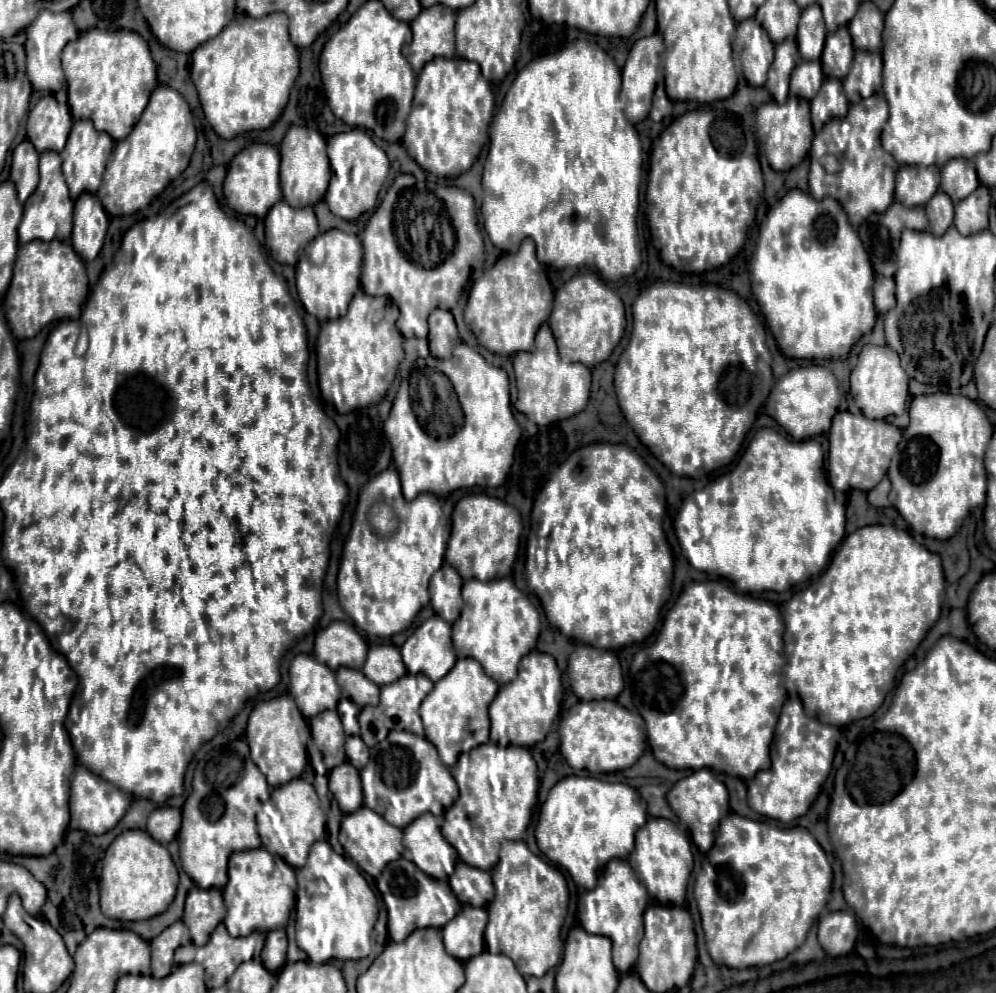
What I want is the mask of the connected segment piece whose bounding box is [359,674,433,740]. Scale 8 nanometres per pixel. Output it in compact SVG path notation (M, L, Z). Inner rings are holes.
M405 674L403 678L399 678L397 682L393 684L387 684L387 686L381 686L380 690L380 701L377 706L364 707L359 714L360 724L360 736L363 740L363 720L361 716L373 716L379 732L388 736L391 730L397 730L399 724L399 730L407 730L407 732L413 732L417 736L423 736L423 722L419 718L419 706L423 702L423 698L433 690L433 682L423 676L423 674L417 674L417 676L411 676L411 674ZM398 716L398 720L397 720Z

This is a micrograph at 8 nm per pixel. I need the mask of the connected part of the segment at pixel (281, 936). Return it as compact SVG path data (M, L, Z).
M271 930L261 952L263 966L271 972L279 972L287 960L287 934L285 930Z

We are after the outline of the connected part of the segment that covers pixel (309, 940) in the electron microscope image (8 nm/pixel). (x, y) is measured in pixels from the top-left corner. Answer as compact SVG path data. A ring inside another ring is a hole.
M315 842L311 846L307 864L297 870L296 920L297 946L307 952L307 956L313 962L327 962L331 958L337 960L359 960L365 958L371 950L371 932L377 922L378 907L377 898L373 890L369 888L367 880L361 876L357 866L345 856L339 856L329 842Z

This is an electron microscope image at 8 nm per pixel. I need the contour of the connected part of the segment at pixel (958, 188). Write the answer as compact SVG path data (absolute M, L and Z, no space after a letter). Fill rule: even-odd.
M953 158L941 168L941 190L953 200L959 202L967 194L975 192L979 186L975 166L965 158Z

